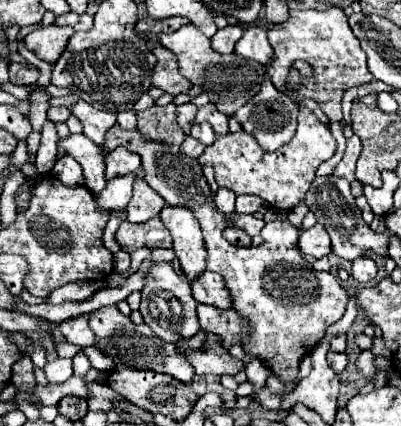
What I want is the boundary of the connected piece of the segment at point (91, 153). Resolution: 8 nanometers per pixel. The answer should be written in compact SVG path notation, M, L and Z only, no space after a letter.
M70 134L70 138L60 140L60 146L66 150L66 154L70 154L82 164L84 178L86 178L84 184L92 194L98 194L100 190L106 188L106 178L104 178L104 158L106 156L100 150L100 146L96 146L84 134Z

